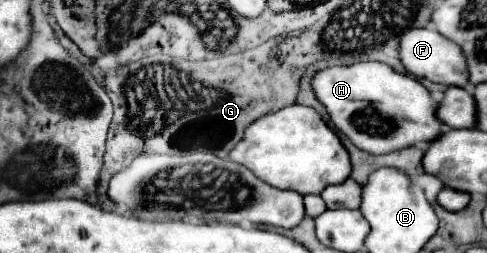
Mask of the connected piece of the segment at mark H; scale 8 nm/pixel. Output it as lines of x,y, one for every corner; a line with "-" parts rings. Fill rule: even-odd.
360,62
322,70
314,76
312,88
336,128
342,130
354,146
370,154
390,154
392,150
426,144
448,130
444,122
436,118
438,102
430,92
416,78
400,74
382,62

